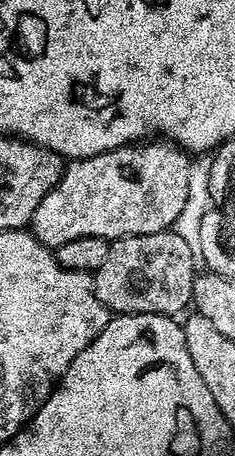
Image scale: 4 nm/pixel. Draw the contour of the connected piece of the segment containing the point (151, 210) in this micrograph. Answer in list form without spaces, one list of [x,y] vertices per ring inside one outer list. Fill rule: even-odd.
[[[164,138],[124,144],[122,148],[95,154],[91,158],[69,160],[64,165],[60,182],[46,194],[39,206],[35,206],[31,221],[33,237],[40,244],[55,250],[63,246],[63,242],[72,242],[73,239],[84,236],[98,236],[112,242],[121,236],[155,234],[172,229],[183,210],[183,202],[187,202],[190,163],[190,153]]]

